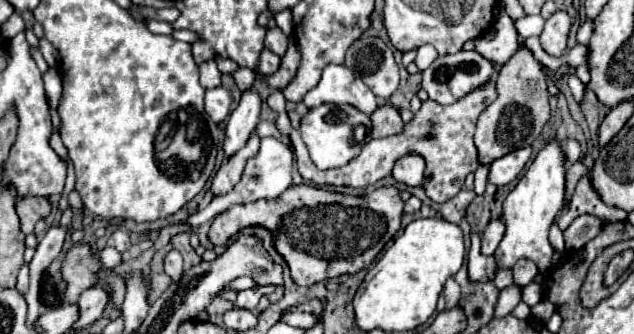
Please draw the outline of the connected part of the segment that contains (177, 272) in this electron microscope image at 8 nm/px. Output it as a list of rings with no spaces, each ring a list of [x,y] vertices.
[[[171,250],[167,256],[165,256],[165,272],[173,278],[173,282],[177,282],[179,278],[181,278],[181,264],[183,264],[183,260],[181,260],[181,254],[179,254],[179,250]]]

